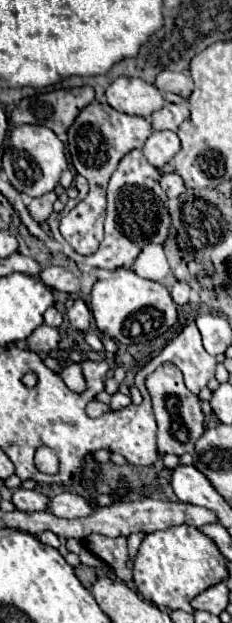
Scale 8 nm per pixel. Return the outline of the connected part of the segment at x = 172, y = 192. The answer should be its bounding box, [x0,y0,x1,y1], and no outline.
[160,174,184,198]

